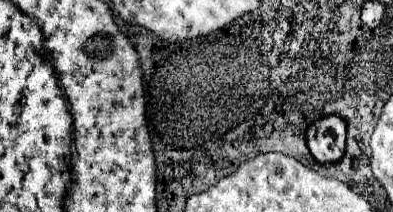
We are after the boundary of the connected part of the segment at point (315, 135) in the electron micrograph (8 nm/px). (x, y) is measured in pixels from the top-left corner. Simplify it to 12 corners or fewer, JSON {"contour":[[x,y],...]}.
{"contour":[[324,116],[306,130],[322,164],[344,156],[346,122]]}

